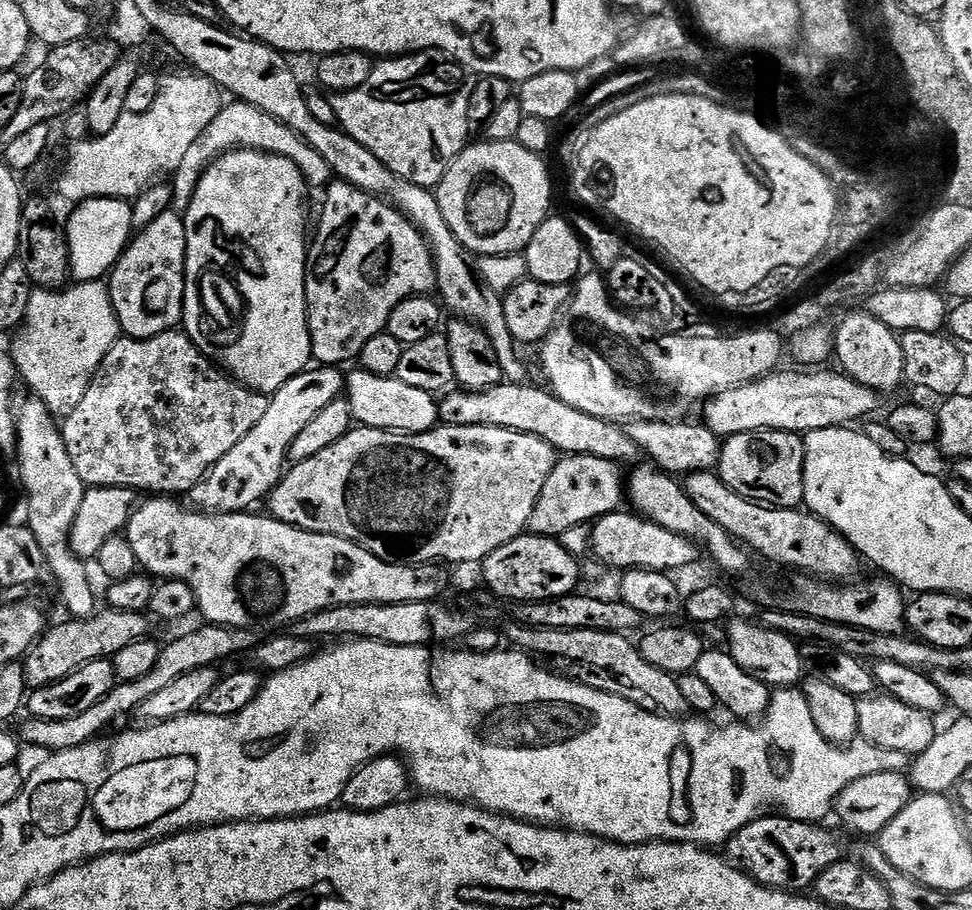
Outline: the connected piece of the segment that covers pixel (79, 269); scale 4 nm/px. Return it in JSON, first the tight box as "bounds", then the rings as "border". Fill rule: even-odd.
{"bounds":[66,198,134,282],"border":[[[90,198],[81,200],[75,205],[76,208],[68,216],[68,228],[66,224],[66,235],[68,237],[68,267],[73,281],[87,282],[89,280],[103,281],[120,260],[128,241],[134,235],[132,222],[132,206],[127,200],[115,200],[114,198]]]}

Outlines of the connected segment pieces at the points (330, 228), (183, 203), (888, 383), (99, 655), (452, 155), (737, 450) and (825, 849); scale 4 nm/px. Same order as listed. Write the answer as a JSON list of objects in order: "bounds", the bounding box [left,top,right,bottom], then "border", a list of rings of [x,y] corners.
[{"bounds":[308,179,437,366],"border":[[[333,179],[323,189],[322,195],[324,205],[320,208],[320,221],[317,224],[315,221],[314,235],[308,245],[308,333],[312,343],[312,360],[317,365],[344,366],[347,360],[355,361],[359,357],[362,346],[366,346],[370,338],[387,329],[390,314],[398,302],[437,291],[436,264],[420,229],[391,203],[338,179]]]},{"bounds":[171,99,333,209],"border":[[[237,99],[228,103],[221,107],[218,116],[191,143],[190,150],[182,157],[182,166],[178,166],[178,170],[171,173],[173,209],[187,208],[194,198],[194,190],[208,165],[219,158],[223,152],[231,152],[234,148],[253,148],[256,152],[269,152],[278,154],[282,158],[290,158],[290,162],[294,162],[294,166],[302,170],[305,182],[313,189],[323,189],[333,179],[330,166],[326,166],[326,158],[322,158],[322,154],[318,154],[318,150],[311,148],[298,133],[290,130],[290,126],[278,122],[278,118],[270,118],[270,114],[266,114],[266,110],[258,110],[258,106],[250,106]]]},{"bounds":[834,310,905,394],"border":[[[867,310],[852,312],[840,325],[835,325],[834,360],[841,364],[837,365],[844,375],[881,394],[892,392],[899,384],[905,383],[900,336],[878,322],[878,318],[874,318]]]},{"bounds":[22,608,149,689],"border":[[[108,608],[107,610],[97,611],[94,616],[85,616],[83,618],[65,619],[65,624],[56,624],[47,629],[44,635],[28,649],[23,657],[22,663],[26,682],[29,689],[41,688],[47,684],[58,682],[62,678],[69,676],[76,668],[86,666],[95,660],[106,660],[118,654],[118,650],[130,646],[130,642],[138,642],[149,635],[148,620],[149,617],[144,612],[123,612],[117,608]]]},{"bounds":[331,50,473,190],"border":[[[439,50],[410,52],[407,56],[393,56],[373,63],[370,78],[366,78],[366,82],[362,82],[362,86],[358,86],[358,90],[335,93],[335,95],[331,97],[331,101],[334,106],[336,123],[347,136],[354,138],[362,146],[366,146],[366,150],[370,150],[374,154],[374,158],[378,158],[382,161],[395,176],[401,176],[410,182],[414,182],[418,186],[432,190],[440,183],[440,179],[446,174],[448,167],[456,161],[458,154],[463,152],[469,143],[468,107],[470,106],[470,94],[472,93],[473,83],[473,77],[470,75],[468,69],[460,67],[452,57],[444,55],[444,53]]]},{"bounds":[718,430,804,509],"border":[[[765,430],[763,432],[743,432],[727,437],[720,446],[720,463],[718,465],[718,475],[730,490],[742,494],[742,498],[752,500],[755,504],[767,504],[771,508],[791,508],[799,509],[804,504],[804,436],[794,432],[773,432]]]},{"bounds":[726,814,842,890],"border":[[[764,814],[751,820],[726,841],[726,856],[740,871],[764,884],[781,890],[808,890],[821,874],[842,858],[836,836],[819,823],[790,820],[783,814]]]}]

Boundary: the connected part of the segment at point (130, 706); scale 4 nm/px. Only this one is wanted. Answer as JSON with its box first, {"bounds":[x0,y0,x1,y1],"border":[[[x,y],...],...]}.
{"bounds":[18,623,258,753],"border":[[[205,623],[203,627],[170,641],[168,645],[165,643],[158,654],[158,662],[154,662],[154,668],[148,674],[137,680],[117,682],[110,690],[110,694],[106,694],[106,698],[101,698],[99,702],[94,702],[90,710],[82,710],[82,714],[74,714],[74,718],[65,720],[25,719],[25,724],[21,726],[20,732],[18,731],[19,739],[25,745],[33,744],[36,748],[48,748],[49,753],[88,744],[101,734],[107,733],[109,731],[107,728],[115,720],[120,720],[131,712],[135,713],[142,706],[142,702],[146,702],[146,698],[158,694],[158,690],[170,686],[170,682],[182,678],[182,674],[190,674],[190,670],[219,665],[221,663],[219,660],[226,660],[238,652],[249,653],[258,643],[257,633],[250,628],[227,628],[221,624],[210,623]]]}

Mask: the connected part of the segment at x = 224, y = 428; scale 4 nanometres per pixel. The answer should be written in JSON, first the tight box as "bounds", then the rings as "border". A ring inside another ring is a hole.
{"bounds":[62,331,269,494],"border":[[[183,331],[163,332],[145,340],[121,338],[101,362],[86,394],[82,394],[82,402],[74,406],[71,414],[63,417],[62,431],[66,442],[66,454],[70,456],[70,462],[78,472],[78,478],[82,478],[82,482],[88,488],[131,488],[140,494],[186,494],[218,462],[218,458],[230,454],[230,450],[234,450],[234,446],[238,446],[238,442],[242,442],[242,438],[246,438],[246,434],[250,434],[250,430],[258,426],[258,422],[266,415],[268,401],[269,397],[265,393],[255,392],[217,367]]]}

